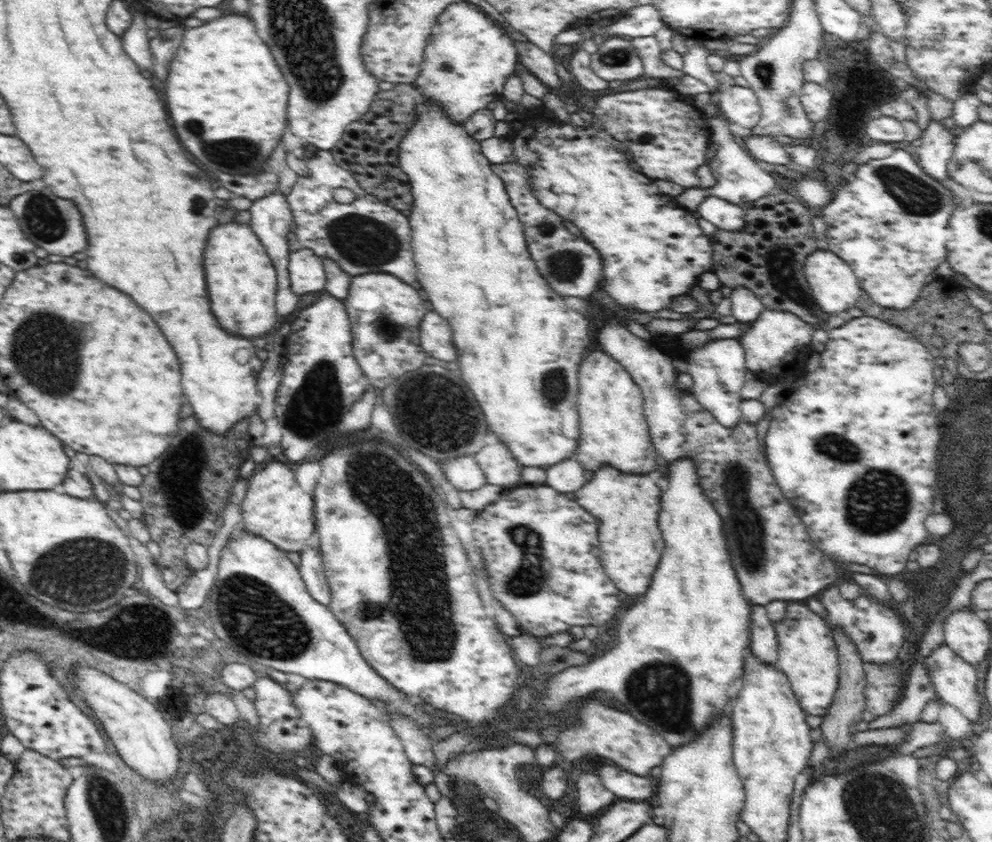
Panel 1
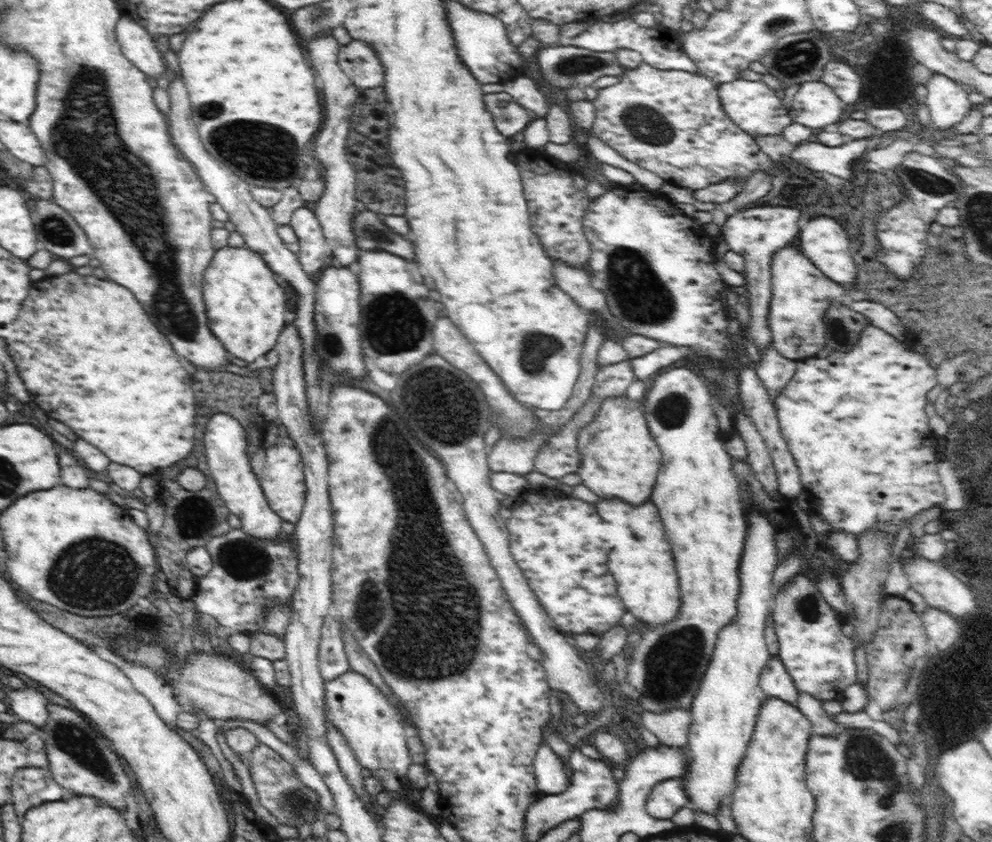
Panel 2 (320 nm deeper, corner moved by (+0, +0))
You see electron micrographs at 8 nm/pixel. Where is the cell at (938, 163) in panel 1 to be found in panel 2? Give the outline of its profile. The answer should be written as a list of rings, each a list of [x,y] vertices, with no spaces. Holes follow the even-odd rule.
[[[934,73],[925,85],[928,89],[925,104],[928,106],[933,128],[940,131],[953,130],[959,122],[974,108],[968,100],[968,92],[963,90],[952,78]]]

